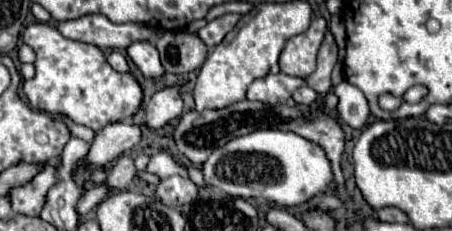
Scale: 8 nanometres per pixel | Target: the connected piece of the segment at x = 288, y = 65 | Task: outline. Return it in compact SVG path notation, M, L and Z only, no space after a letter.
M315 17L311 21L311 27L305 33L299 33L291 37L285 45L285 55L279 55L279 65L281 71L285 69L287 75L293 77L309 77L315 71L315 61L317 61L317 51L323 41L327 23L323 17Z

